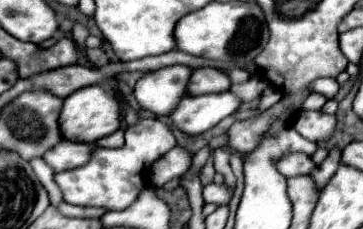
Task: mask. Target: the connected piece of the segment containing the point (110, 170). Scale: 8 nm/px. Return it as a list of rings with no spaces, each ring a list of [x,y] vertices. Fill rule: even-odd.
[[[142,119],[126,129],[126,145],[120,149],[94,147],[90,161],[82,167],[56,173],[54,181],[62,191],[62,197],[70,205],[80,207],[102,207],[106,211],[126,209],[134,203],[140,189],[148,183],[148,169],[156,159],[160,159],[168,149],[176,145],[170,127],[158,119]]]

